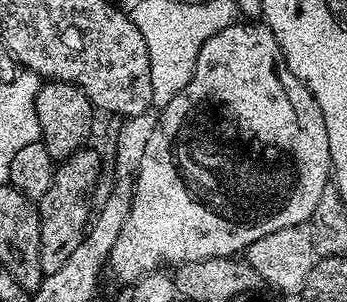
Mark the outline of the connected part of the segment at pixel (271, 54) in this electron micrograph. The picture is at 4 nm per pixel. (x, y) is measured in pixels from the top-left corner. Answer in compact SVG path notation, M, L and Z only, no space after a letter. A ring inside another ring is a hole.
M235 21L204 41L199 56L196 57L191 80L172 97L172 101L169 101L166 107L161 108L152 137L145 146L144 157L140 160L137 178L133 180L134 196L132 197L132 209L128 213L128 221L124 221L124 229L120 229L120 233L116 237L116 245L112 245L110 250L108 275L110 271L110 275L114 279L119 279L122 283L134 283L141 275L156 270L161 265L162 259L164 262L170 263L169 265L181 265L201 259L237 256L239 253L245 252L246 248L251 247L256 241L260 241L260 237L264 237L268 233L276 233L276 229L310 223L312 213L316 209L316 201L320 201L320 197L331 179L328 129L324 125L320 105L316 105L310 90L288 69L286 58L282 56L280 45L269 27L258 21ZM177 203L194 203L190 207L191 213L198 219L206 219L206 223L182 224L173 223L170 219L162 220L162 215L173 213Z

